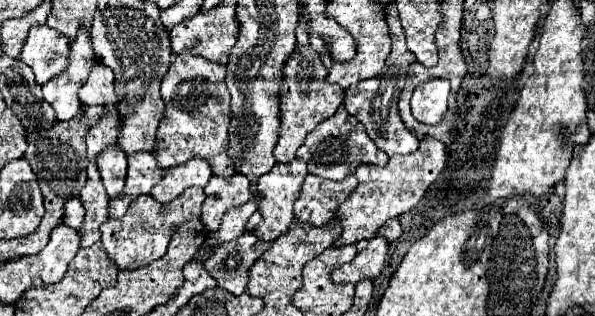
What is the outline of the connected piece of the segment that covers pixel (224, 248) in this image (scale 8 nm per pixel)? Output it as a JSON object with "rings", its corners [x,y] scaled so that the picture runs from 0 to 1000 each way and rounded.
{"rings":[[[424,734],[407,741],[397,766],[376,766],[346,829],[350,861],[366,886],[366,905],[407,930],[417,899],[420,842],[454,785],[459,766],[444,766],[424,747]]]}

